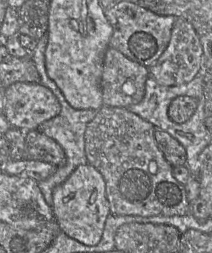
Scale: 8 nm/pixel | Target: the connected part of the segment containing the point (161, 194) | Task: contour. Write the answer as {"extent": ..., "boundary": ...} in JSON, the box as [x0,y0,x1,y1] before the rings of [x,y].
{"extent":[85,105,190,216],"boundary":[[[103,105],[85,132],[85,154],[88,163],[104,177],[110,212],[121,216],[184,216],[190,214],[185,186],[173,176],[172,165],[165,159],[155,140],[156,128],[125,108]]]}

